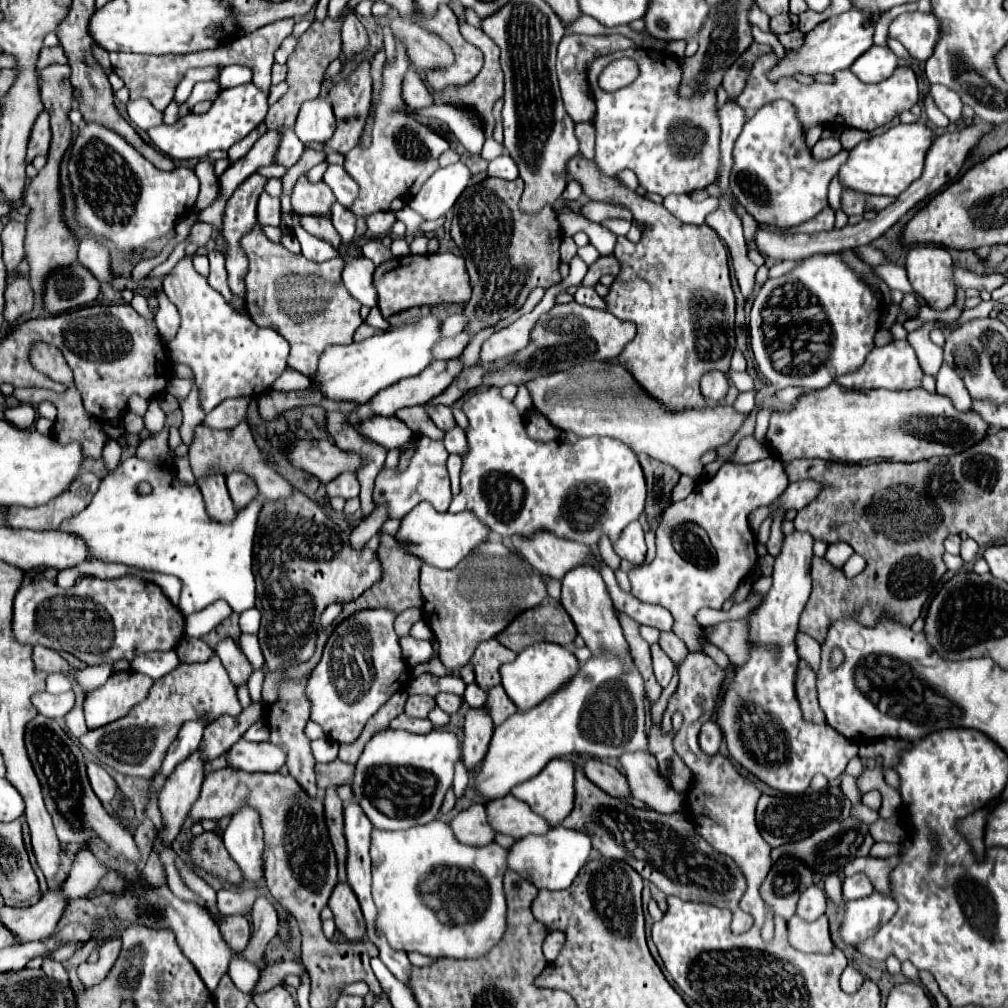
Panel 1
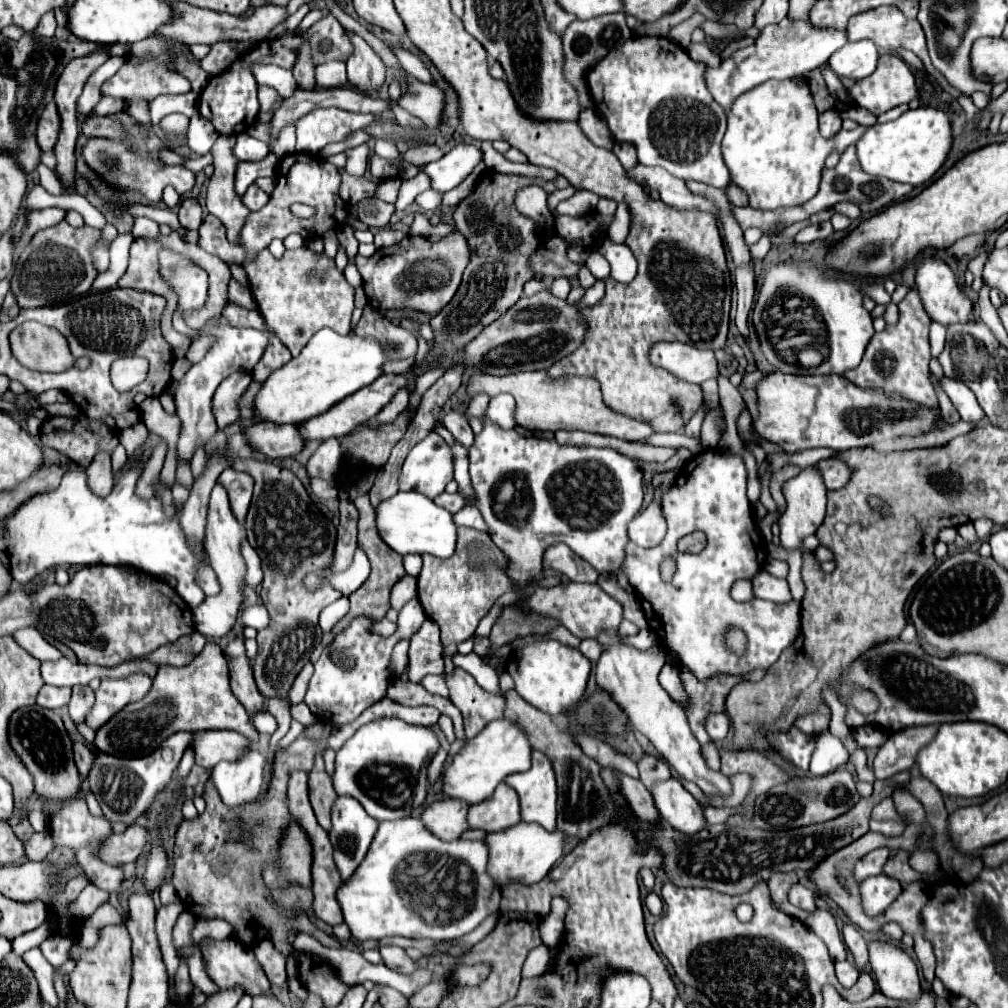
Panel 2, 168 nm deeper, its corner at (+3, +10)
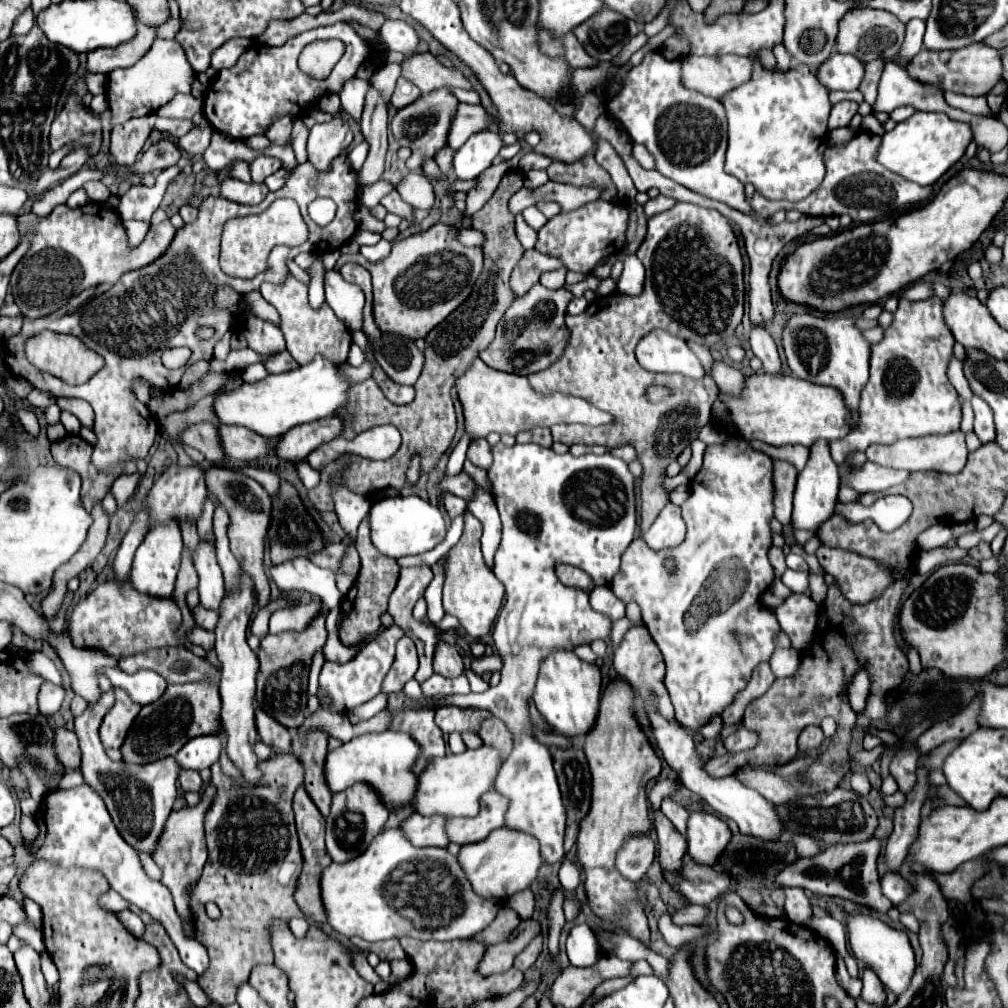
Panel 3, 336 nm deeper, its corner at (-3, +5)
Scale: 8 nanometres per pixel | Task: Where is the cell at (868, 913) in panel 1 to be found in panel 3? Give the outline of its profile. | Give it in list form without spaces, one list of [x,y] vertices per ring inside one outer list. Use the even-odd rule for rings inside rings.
[[[886,872],[886,874],[880,878],[880,888],[882,888],[882,894],[884,894],[890,902],[894,902],[894,906],[902,904],[904,898],[912,892],[910,882],[908,882],[908,880],[904,882],[904,878],[902,878],[900,874],[894,874],[894,872]]]

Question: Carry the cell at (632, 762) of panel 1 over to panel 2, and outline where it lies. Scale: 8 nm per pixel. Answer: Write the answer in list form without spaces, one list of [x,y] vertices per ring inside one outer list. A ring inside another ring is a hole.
[[[678,779],[656,783],[652,789],[652,797],[658,811],[662,813],[662,819],[668,821],[674,829],[682,833],[698,833],[698,829],[706,829],[704,809],[682,787]]]

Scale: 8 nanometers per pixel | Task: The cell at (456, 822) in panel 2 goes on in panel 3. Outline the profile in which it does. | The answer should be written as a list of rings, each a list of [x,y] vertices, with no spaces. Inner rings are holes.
[[[412,814],[408,820],[402,822],[404,834],[408,834],[410,842],[414,846],[448,846],[448,834],[446,834],[446,816],[432,814],[432,816],[422,816],[422,814]]]

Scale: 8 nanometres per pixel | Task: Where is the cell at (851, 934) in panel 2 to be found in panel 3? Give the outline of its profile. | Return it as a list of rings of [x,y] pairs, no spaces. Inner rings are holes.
[[[864,966],[862,974],[860,974],[860,980],[864,984],[864,988],[862,988],[862,998],[864,1000],[868,1000],[872,1004],[884,1004],[886,1002],[886,992],[884,992],[884,986],[878,980],[876,972],[872,972],[868,966]]]

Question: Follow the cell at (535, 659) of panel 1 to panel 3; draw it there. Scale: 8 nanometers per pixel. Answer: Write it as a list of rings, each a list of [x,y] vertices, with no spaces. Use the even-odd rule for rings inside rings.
[[[558,650],[540,662],[534,688],[534,704],[538,712],[564,736],[584,736],[596,718],[600,704],[600,670],[596,664],[580,660],[574,652]]]

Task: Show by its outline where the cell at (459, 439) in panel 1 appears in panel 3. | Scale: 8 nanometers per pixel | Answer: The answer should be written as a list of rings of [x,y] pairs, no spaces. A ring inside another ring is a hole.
[[[476,486],[472,498],[466,500],[466,510],[470,514],[474,514],[484,526],[482,552],[484,552],[484,560],[488,562],[488,566],[492,566],[492,558],[494,558],[496,546],[500,542],[500,530],[502,530],[494,498],[482,486]]]

